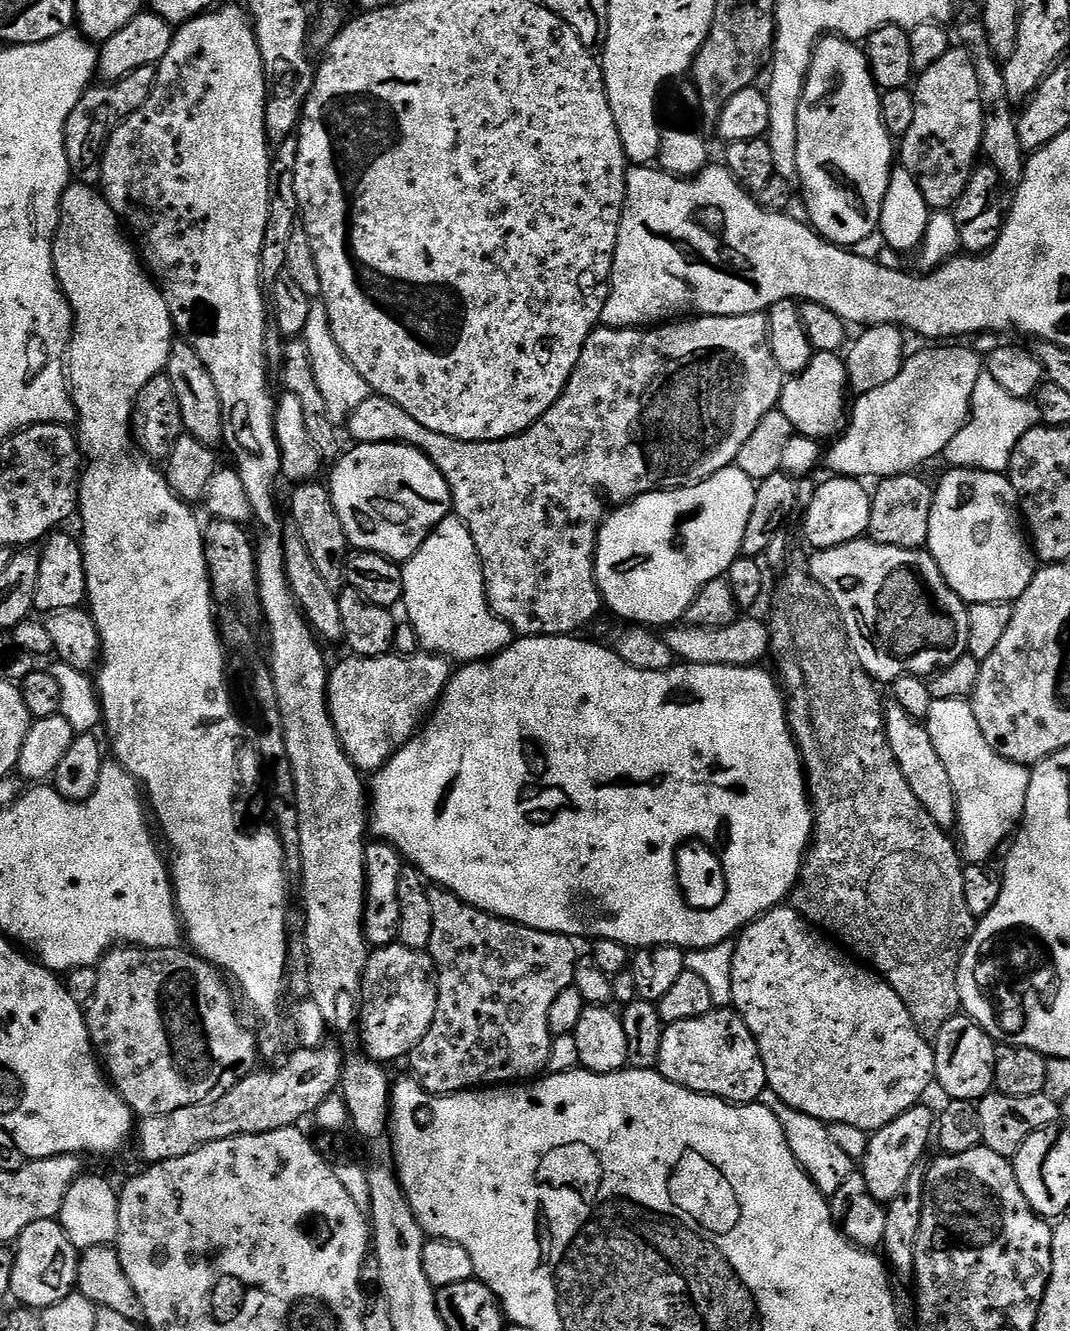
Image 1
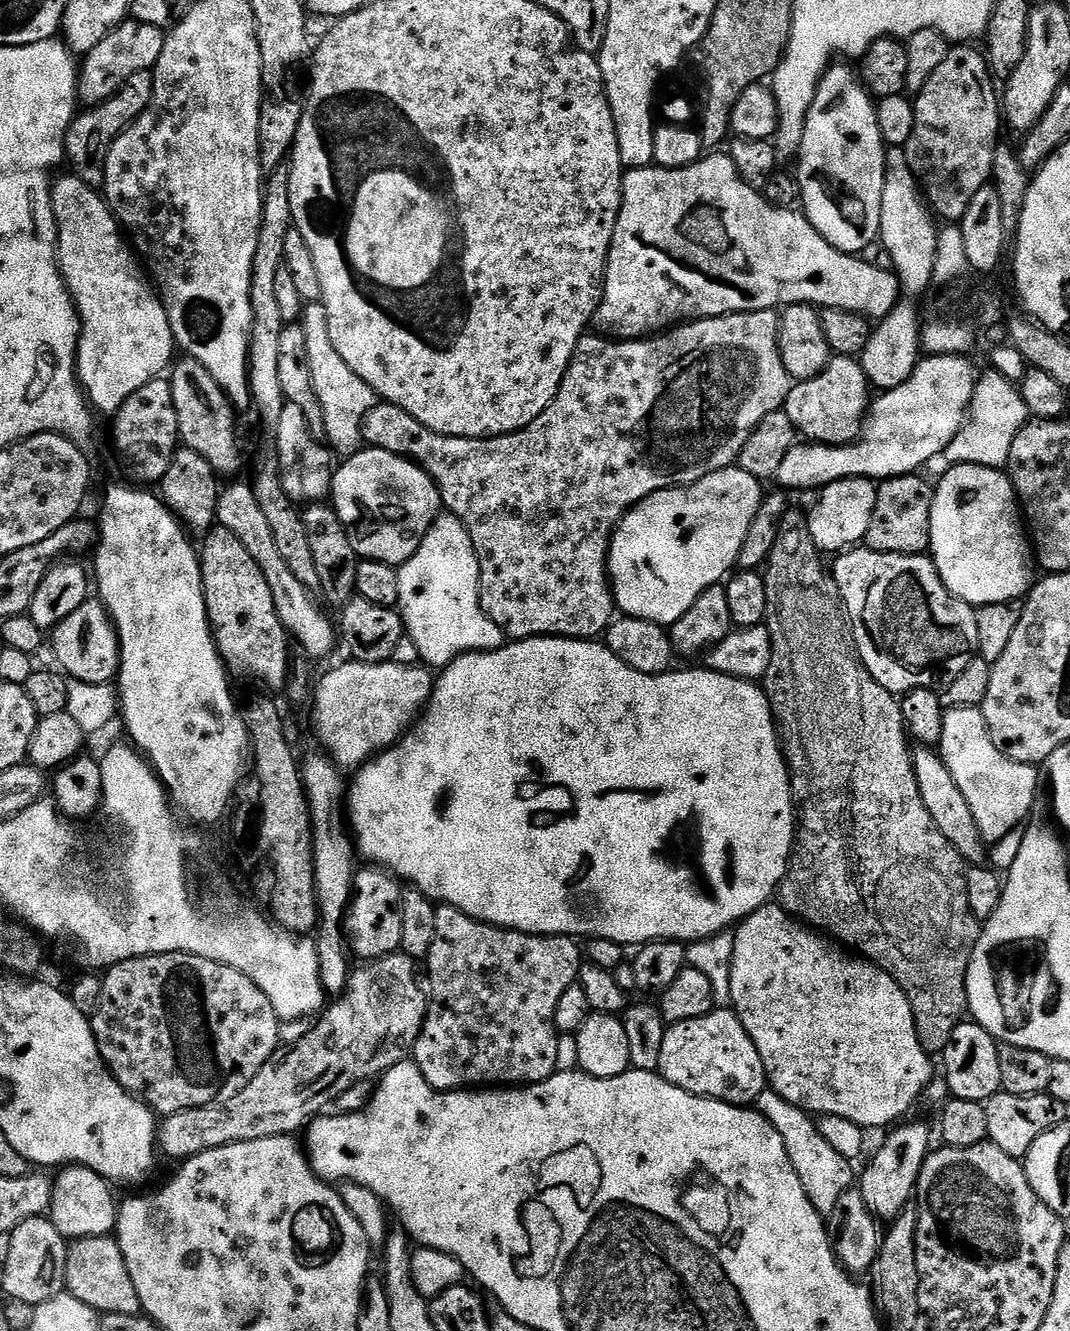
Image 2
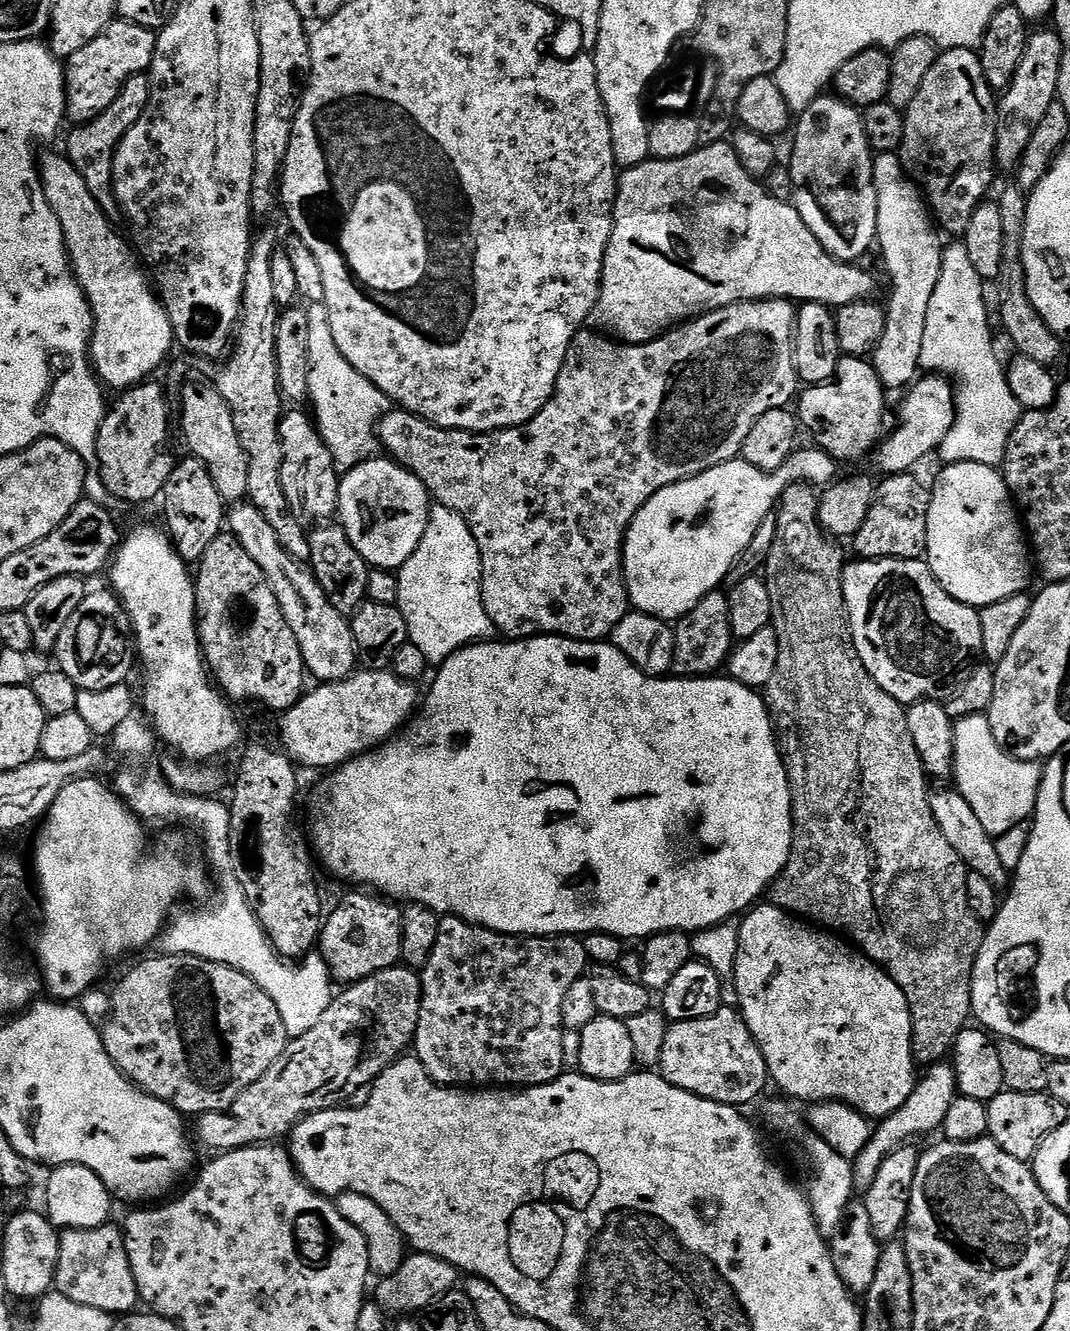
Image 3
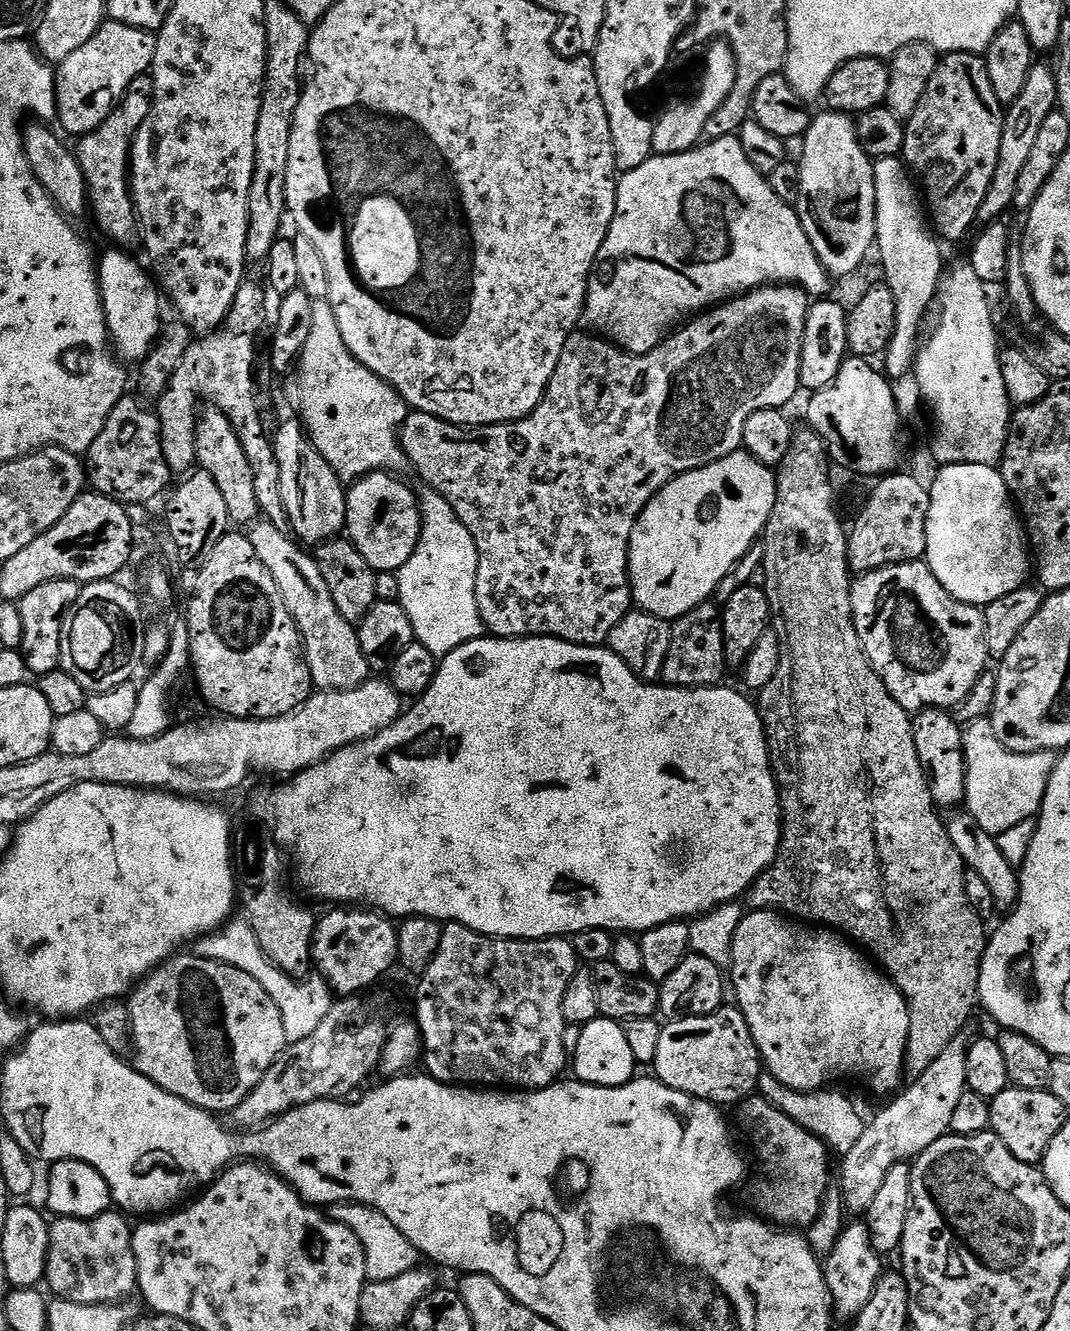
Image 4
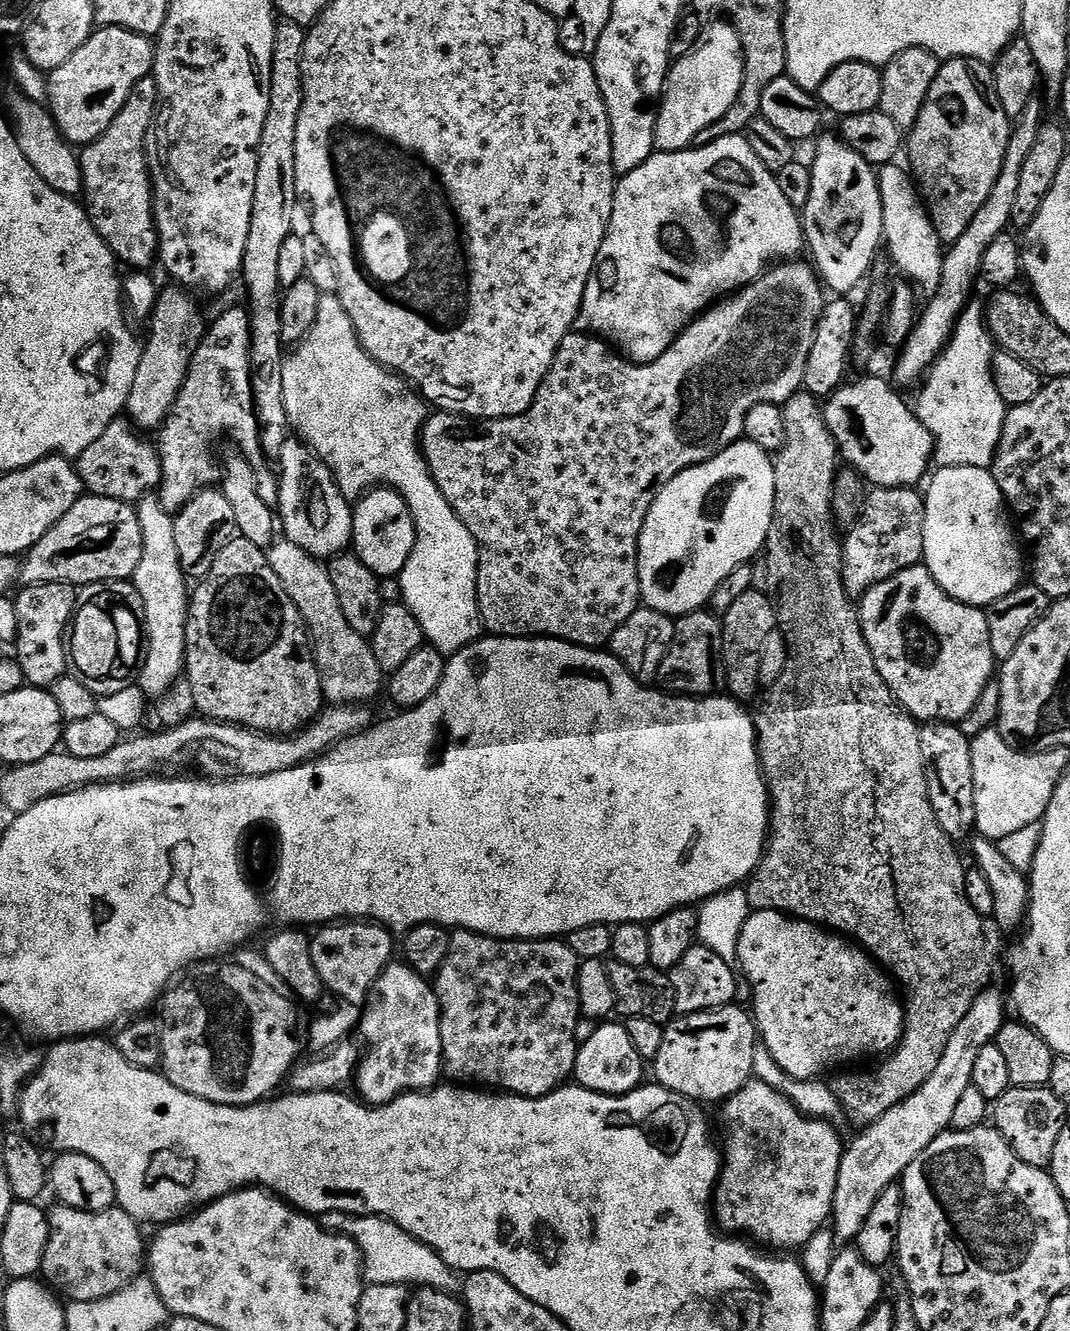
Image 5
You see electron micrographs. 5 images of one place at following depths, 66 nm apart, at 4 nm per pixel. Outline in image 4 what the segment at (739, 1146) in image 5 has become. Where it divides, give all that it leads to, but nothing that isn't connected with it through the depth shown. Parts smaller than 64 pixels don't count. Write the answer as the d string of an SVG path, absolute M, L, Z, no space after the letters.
M753 1094L739 1105L740 1124L752 1143L752 1152L760 1163L760 1181L752 1188L752 1200L756 1203L755 1211L761 1217L767 1218L776 1226L795 1226L797 1229L807 1229L818 1218L818 1214L824 1205L824 1199L828 1197L830 1185L828 1185L828 1159L830 1153L825 1144L817 1136L810 1134L798 1122L786 1118L782 1110L778 1110L768 1100L759 1094Z

